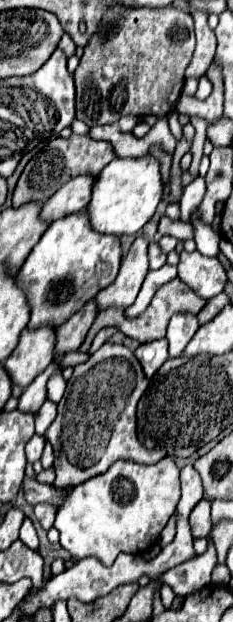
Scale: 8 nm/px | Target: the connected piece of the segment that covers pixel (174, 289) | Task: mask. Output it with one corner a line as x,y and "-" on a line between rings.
179,278
163,284
157,288
151,304
147,306
147,310
143,314
139,314
137,318
127,318
125,316
125,310
103,310
99,312
97,320
93,322
81,350
85,352
87,346
91,344
91,338
101,330
105,328
107,324
105,322
111,322
111,326
115,326
119,332
123,332
127,338
133,338
133,340
139,340
139,342
151,342
151,340
157,340
157,338
163,338
165,336
165,330
167,330
167,324
171,320
173,314
179,314
179,312
189,312
189,314
199,314
199,310
205,306
205,298
197,298
197,294
193,294
193,290
189,290
189,286
185,286

